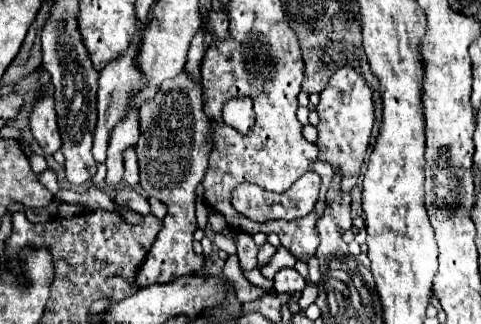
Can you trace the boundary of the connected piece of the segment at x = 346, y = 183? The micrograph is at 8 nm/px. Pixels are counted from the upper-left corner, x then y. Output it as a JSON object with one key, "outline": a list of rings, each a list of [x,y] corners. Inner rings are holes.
{"outline":[[[341,66],[333,78],[327,82],[325,90],[321,92],[321,102],[317,104],[319,114],[319,158],[329,162],[341,176],[341,188],[345,194],[351,194],[357,178],[361,174],[361,166],[369,152],[369,140],[375,120],[375,106],[373,106],[373,88],[365,82],[361,70],[353,70],[351,66]]]}

